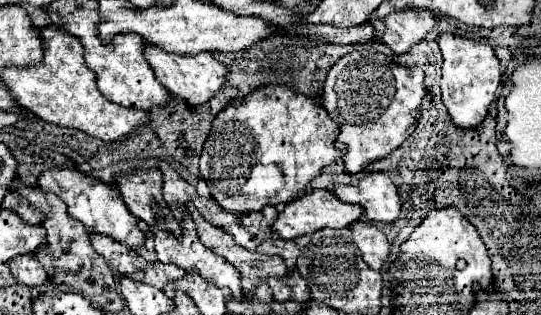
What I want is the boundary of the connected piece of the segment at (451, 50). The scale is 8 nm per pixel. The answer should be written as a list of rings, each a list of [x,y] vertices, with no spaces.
[[[440,34],[438,46],[444,56],[440,80],[444,106],[454,126],[462,130],[472,130],[474,126],[482,124],[490,104],[496,100],[496,92],[500,86],[500,60],[488,44],[480,44],[454,34]]]

